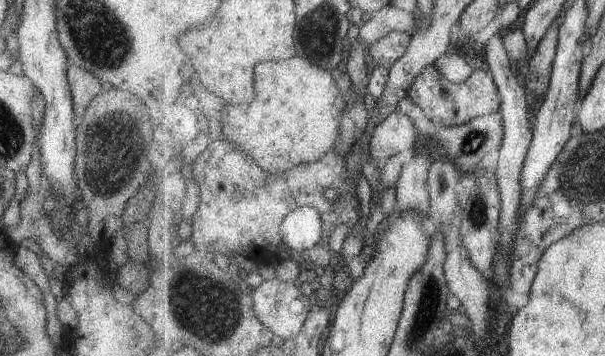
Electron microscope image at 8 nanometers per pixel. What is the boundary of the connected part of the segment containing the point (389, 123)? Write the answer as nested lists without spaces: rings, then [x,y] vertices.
[[[397,109],[375,129],[370,157],[375,161],[387,160],[394,154],[410,151],[419,137],[414,120]]]

